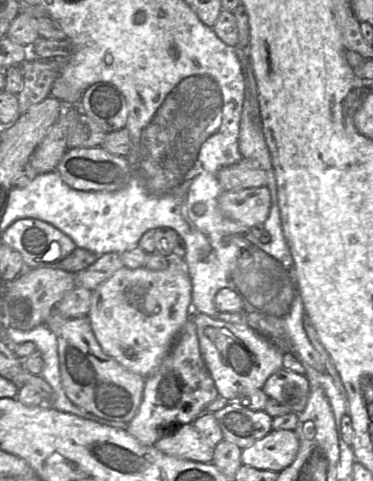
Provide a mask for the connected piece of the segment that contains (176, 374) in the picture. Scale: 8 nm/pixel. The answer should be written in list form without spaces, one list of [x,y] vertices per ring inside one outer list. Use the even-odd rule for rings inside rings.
[[[193,311],[181,328],[175,342],[161,365],[145,379],[141,404],[126,431],[142,445],[151,446],[166,431],[177,425],[189,424],[218,396],[218,390],[202,358]]]

